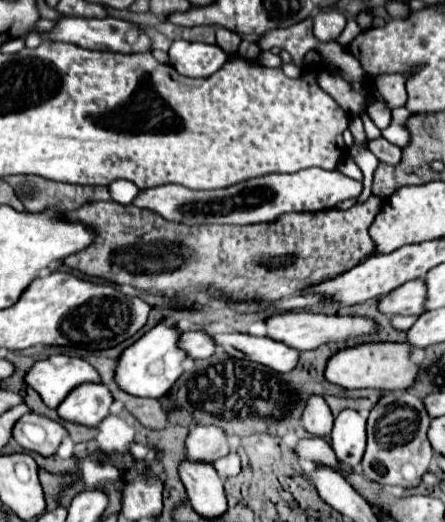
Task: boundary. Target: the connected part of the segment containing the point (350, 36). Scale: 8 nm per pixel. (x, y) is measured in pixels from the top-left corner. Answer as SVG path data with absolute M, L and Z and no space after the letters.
M349 19L349 21L347 21L347 27L343 29L343 33L341 33L335 41L337 41L339 45L347 47L347 45L357 37L357 35L359 35L359 25L355 23L355 19Z

